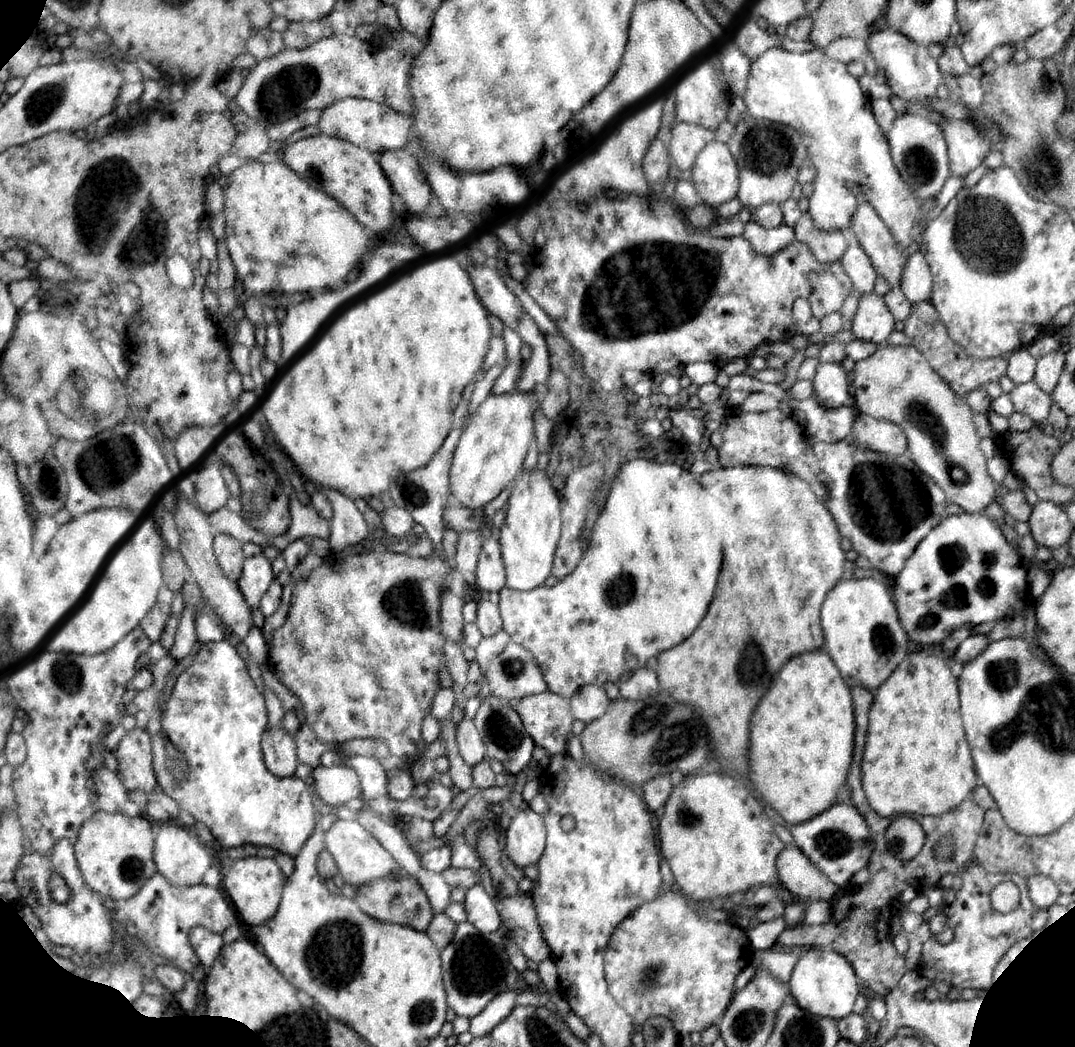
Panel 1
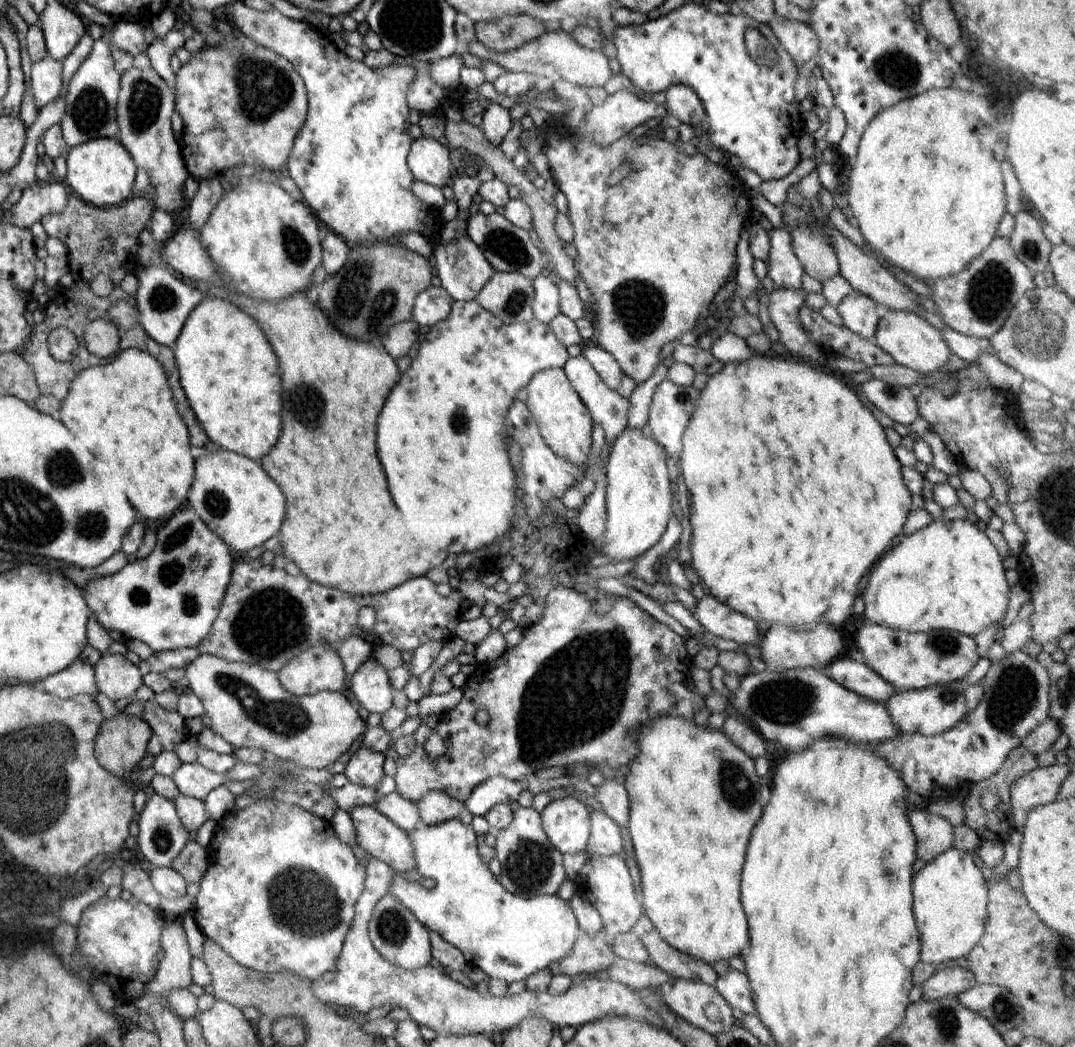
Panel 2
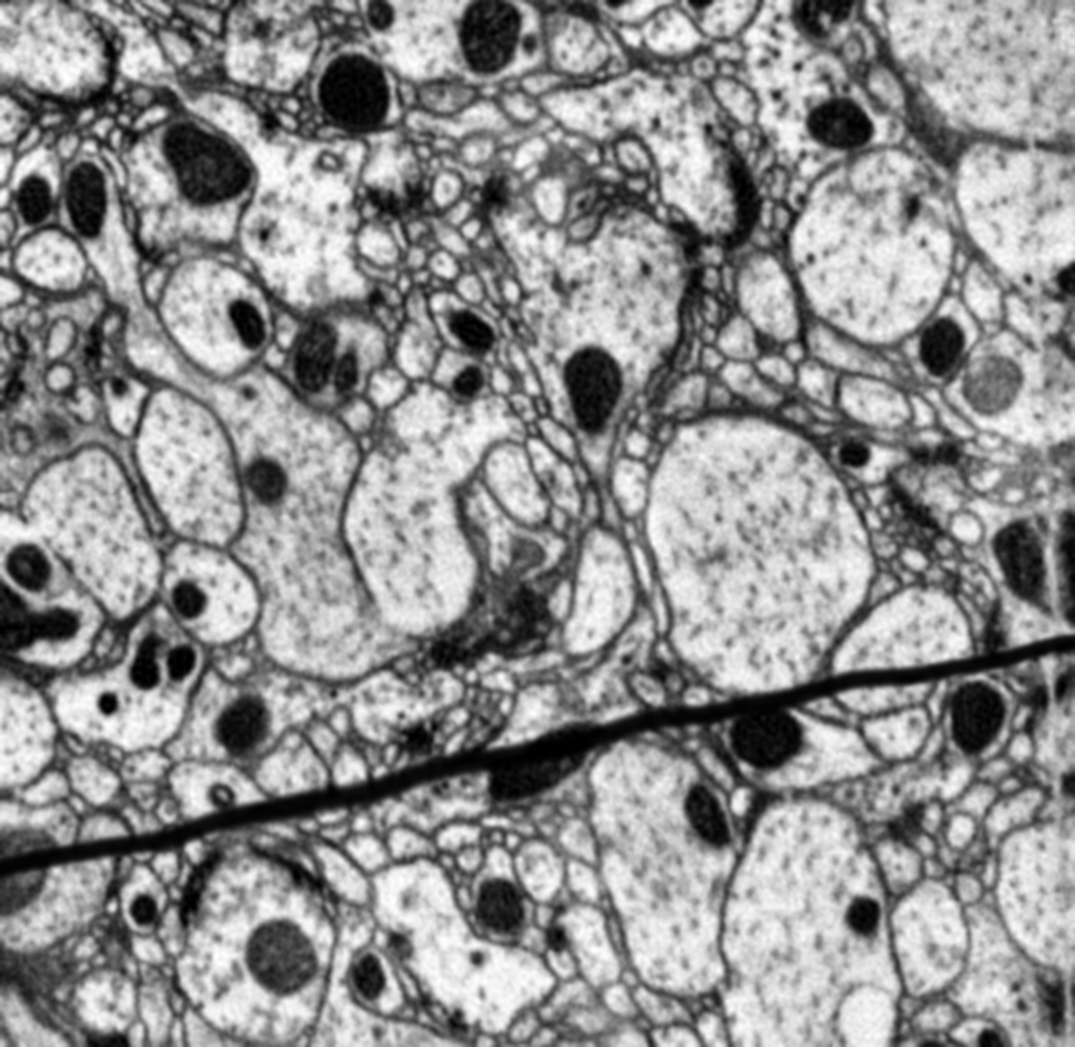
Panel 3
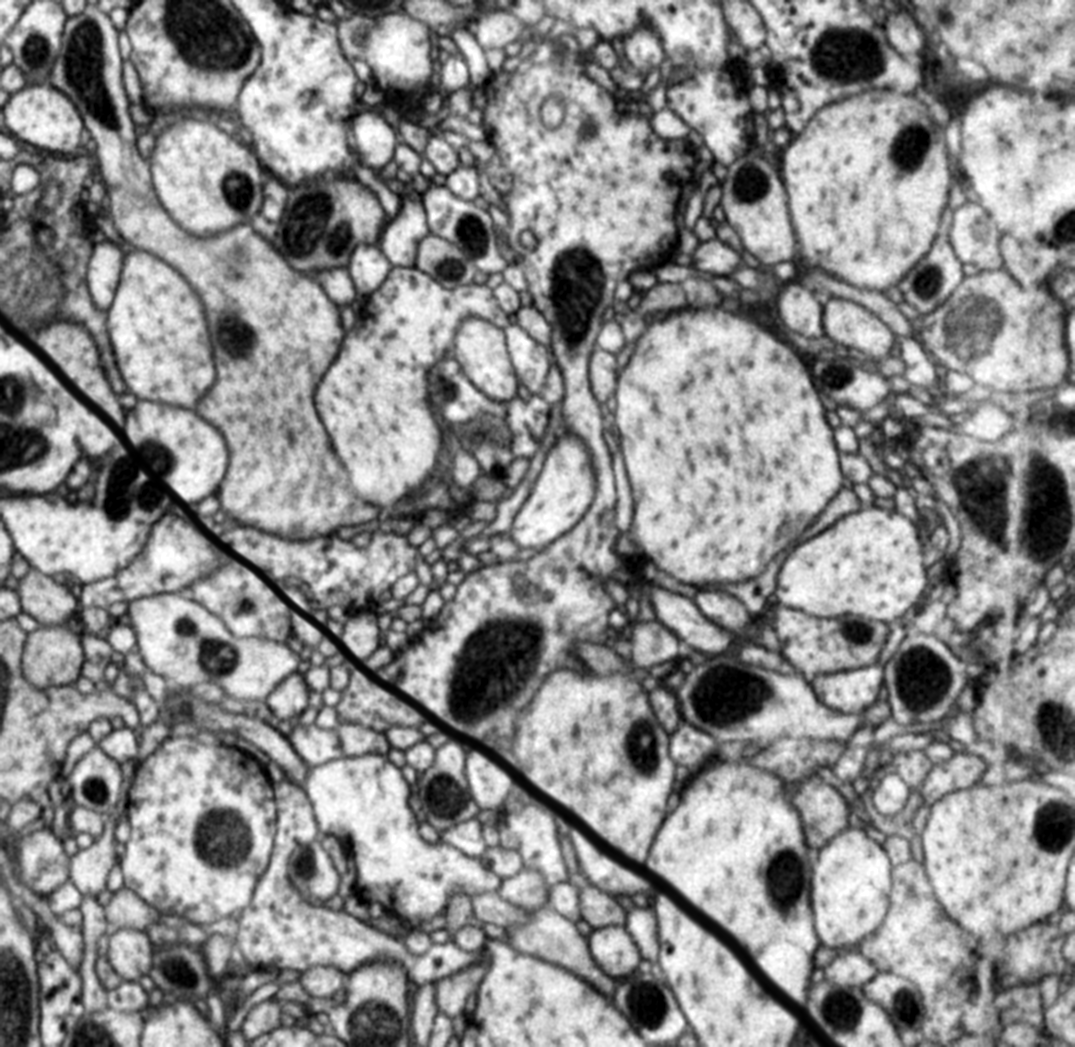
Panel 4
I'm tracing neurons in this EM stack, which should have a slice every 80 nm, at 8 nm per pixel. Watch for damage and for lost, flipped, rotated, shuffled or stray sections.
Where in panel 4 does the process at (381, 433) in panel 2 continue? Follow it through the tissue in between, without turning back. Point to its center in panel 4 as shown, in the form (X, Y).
(374, 400)

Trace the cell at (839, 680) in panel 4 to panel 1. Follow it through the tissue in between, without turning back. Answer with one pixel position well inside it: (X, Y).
(373, 125)

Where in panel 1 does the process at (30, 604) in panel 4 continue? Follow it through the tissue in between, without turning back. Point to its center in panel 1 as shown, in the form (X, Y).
(1050, 526)

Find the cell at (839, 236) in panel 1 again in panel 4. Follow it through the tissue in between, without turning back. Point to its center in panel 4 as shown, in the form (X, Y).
(357, 741)

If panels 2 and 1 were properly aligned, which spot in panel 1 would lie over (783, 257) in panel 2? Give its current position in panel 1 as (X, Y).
(258, 576)

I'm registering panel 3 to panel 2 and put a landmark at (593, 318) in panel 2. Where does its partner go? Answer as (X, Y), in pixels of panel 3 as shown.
(551, 394)

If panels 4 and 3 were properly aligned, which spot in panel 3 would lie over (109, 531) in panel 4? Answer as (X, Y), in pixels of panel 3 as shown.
(143, 699)

